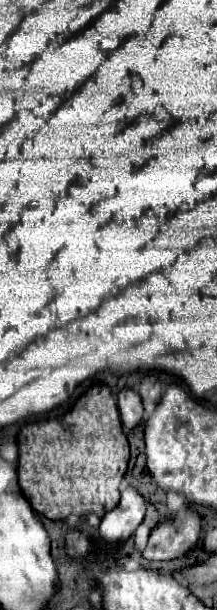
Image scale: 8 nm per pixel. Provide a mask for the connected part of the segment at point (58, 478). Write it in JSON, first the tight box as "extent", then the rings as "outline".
{"extent":[19,385,143,521],"outline":[[[95,385],[87,389],[67,415],[21,429],[19,487],[39,515],[51,521],[63,521],[69,515],[97,515],[101,519],[119,505],[119,483],[129,461],[129,445],[121,421],[129,431],[143,421],[141,397],[125,389],[115,403],[107,387]]]}

